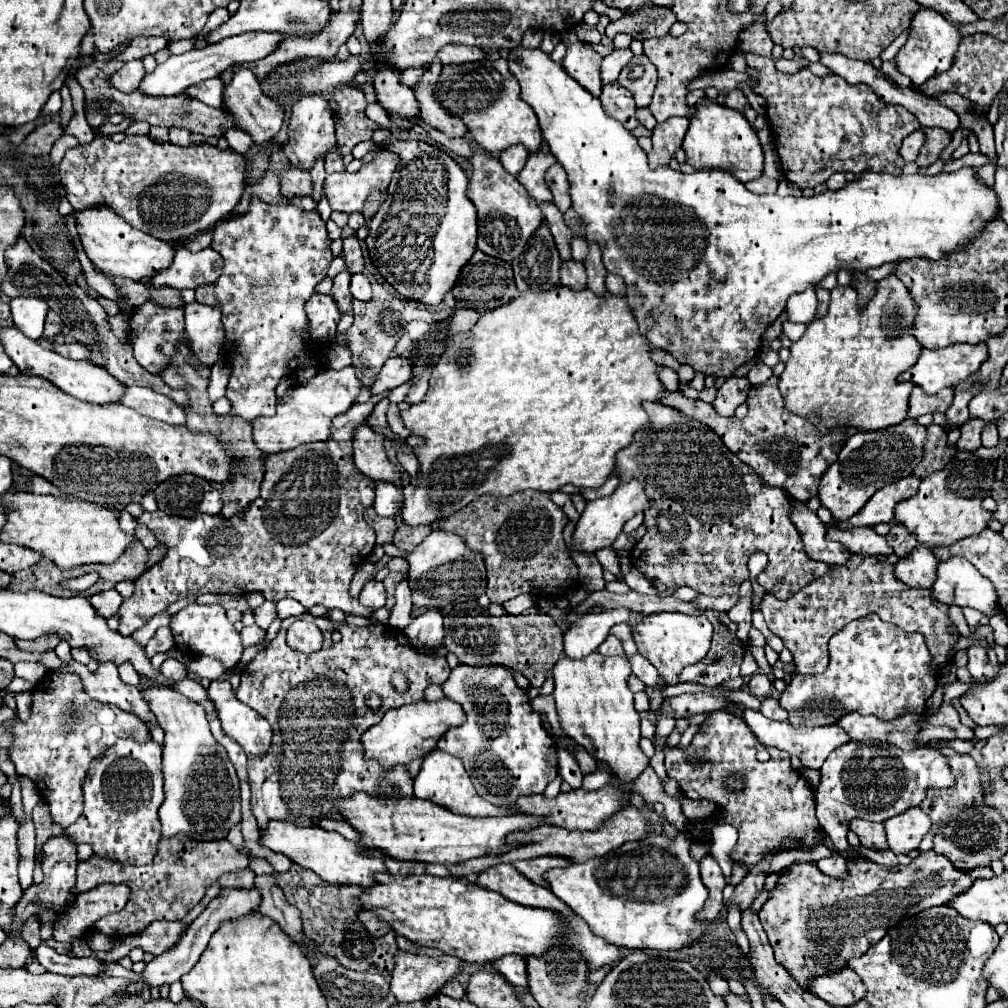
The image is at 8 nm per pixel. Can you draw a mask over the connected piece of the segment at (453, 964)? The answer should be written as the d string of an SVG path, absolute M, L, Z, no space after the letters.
M405 951L397 953L397 965L391 975L391 993L395 995L397 1001L409 1003L409 1001L427 1001L433 995L439 993L439 989L455 977L455 973L461 967L461 959L453 955L443 955L441 959L433 959L427 955L411 955Z

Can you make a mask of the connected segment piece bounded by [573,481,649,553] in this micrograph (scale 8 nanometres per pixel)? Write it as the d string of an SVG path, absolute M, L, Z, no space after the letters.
M637 481L621 483L613 495L589 501L587 507L585 507L585 511L581 513L581 519L579 519L577 527L575 527L573 549L579 551L579 553L597 553L603 547L611 547L613 541L623 531L623 525L637 511L645 511L647 507L649 507L649 499L645 499L645 491L641 491L641 483L637 483Z

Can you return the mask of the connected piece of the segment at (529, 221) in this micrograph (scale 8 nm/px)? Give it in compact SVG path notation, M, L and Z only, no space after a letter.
M475 153L471 157L471 165L473 173L469 177L467 197L473 201L477 209L479 223L477 249L495 259L513 261L523 251L529 235L543 223L539 203L525 191L525 187L513 175L503 171L499 159Z

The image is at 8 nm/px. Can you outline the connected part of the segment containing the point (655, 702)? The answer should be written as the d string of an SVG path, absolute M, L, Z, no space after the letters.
M647 687L645 693L647 693L649 701L651 701L651 711L657 713L659 707L661 707L661 703L663 703L663 695L661 695L661 691L659 691L657 687Z

